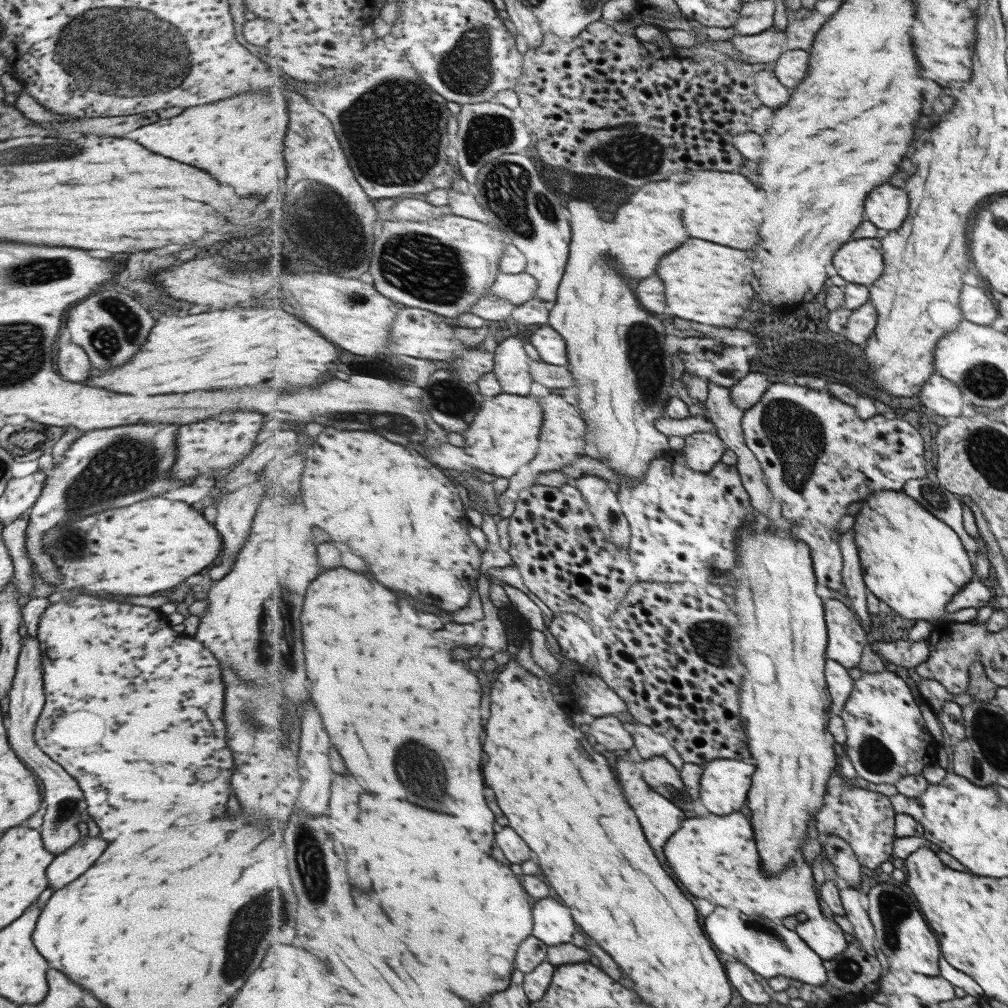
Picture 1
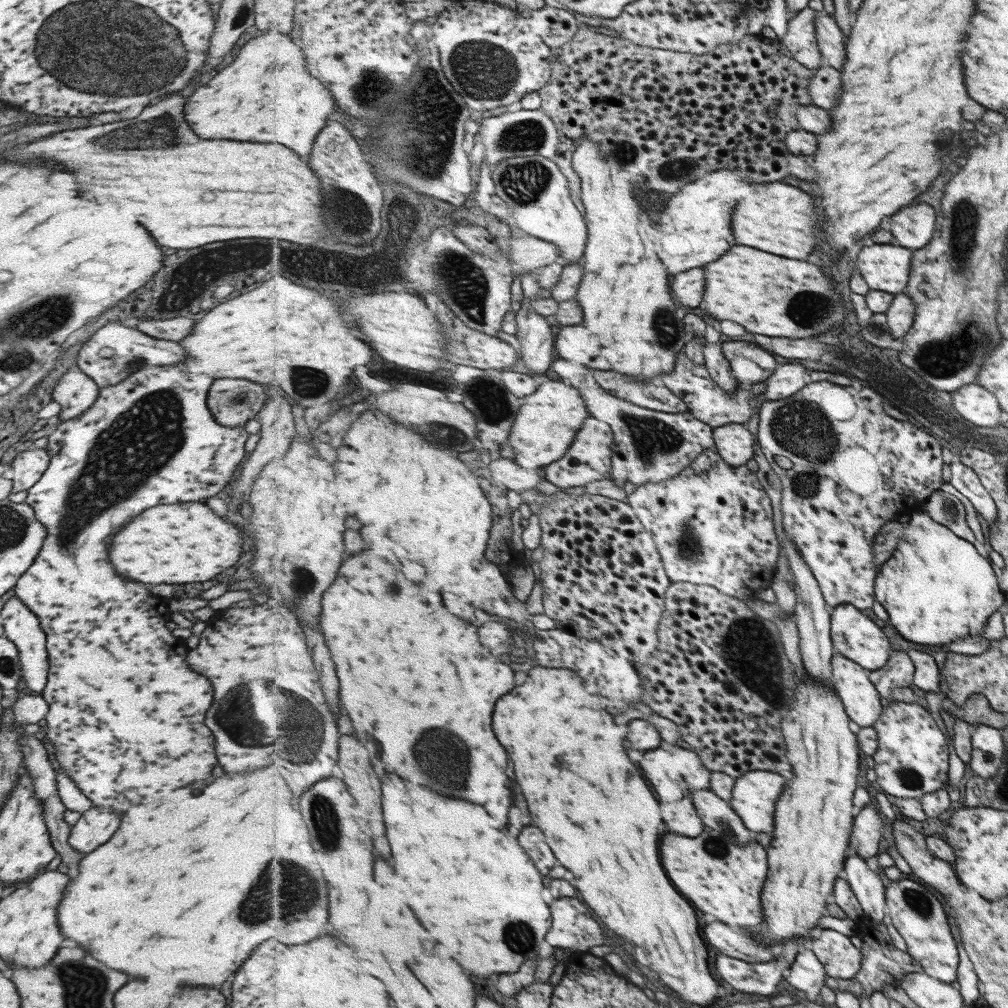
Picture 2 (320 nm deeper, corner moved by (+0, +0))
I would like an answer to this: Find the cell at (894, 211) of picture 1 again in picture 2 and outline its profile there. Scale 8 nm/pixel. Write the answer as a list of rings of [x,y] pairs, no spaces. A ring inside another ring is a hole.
[[[917,202],[891,216],[896,244],[912,251],[926,248],[934,240],[936,211],[937,207]]]

